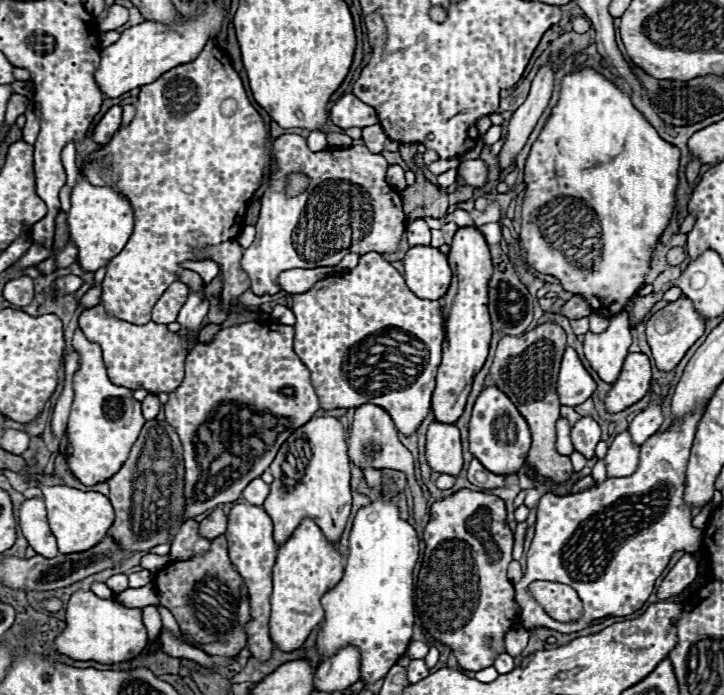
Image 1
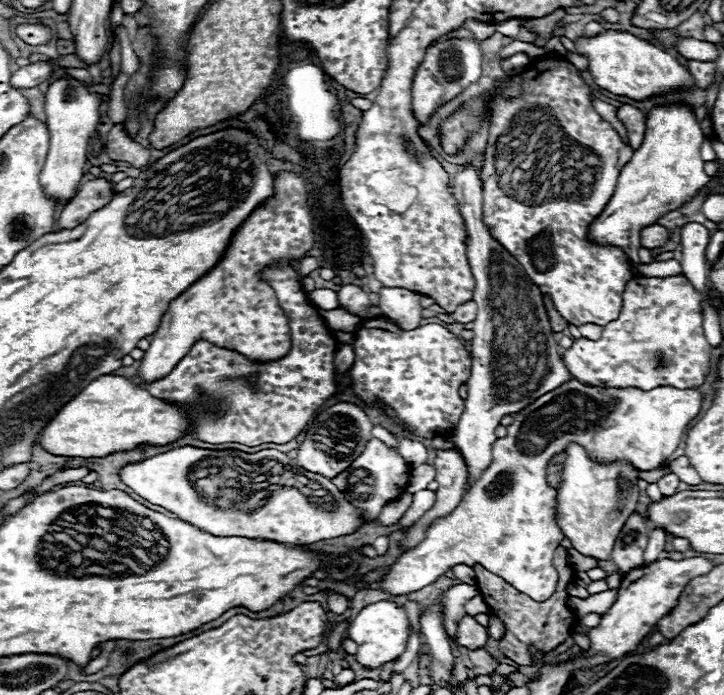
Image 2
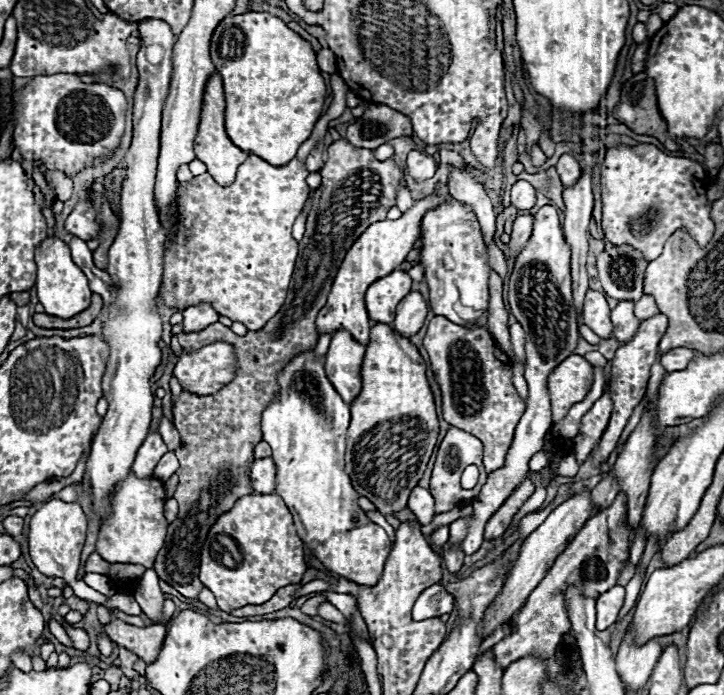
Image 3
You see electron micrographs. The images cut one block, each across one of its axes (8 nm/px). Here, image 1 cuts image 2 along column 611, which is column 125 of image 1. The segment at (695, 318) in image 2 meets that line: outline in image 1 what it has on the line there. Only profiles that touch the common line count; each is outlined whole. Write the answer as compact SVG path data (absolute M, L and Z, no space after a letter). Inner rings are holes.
M94 306L80 314L78 326L84 330L88 338L94 338L94 342L100 344L108 378L114 384L130 390L144 388L150 394L160 394L172 392L182 382L186 346L182 336L176 332L168 332L164 324L156 322L148 322L142 326L128 324L108 316L102 306Z

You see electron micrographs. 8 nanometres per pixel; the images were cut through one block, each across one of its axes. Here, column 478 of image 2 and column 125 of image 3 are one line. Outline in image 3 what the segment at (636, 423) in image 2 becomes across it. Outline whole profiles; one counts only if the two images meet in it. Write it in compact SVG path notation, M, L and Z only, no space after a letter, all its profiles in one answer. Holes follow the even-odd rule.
M130 472L116 484L116 492L110 500L110 514L106 516L98 532L96 552L110 564L142 564L146 568L152 568L164 544L168 526L164 518L164 502L166 490L162 480L154 476L140 480L134 476L134 472Z

